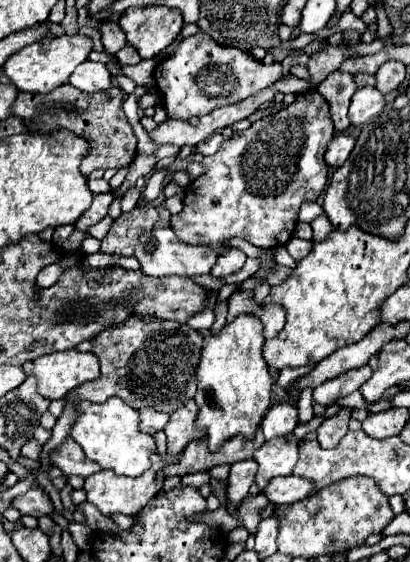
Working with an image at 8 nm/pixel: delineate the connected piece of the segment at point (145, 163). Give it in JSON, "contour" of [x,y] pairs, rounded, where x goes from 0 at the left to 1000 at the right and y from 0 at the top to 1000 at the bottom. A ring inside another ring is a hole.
{"contour":[[[337,274],[337,278],[327,281],[322,295],[317,295],[317,306],[312,306],[302,327],[298,327],[293,335],[283,335],[283,338],[273,342],[273,349],[278,349],[278,352],[298,352],[302,342],[312,342],[317,335],[332,331],[332,320],[337,320],[341,313],[361,313],[361,310],[376,302],[376,292],[380,292],[380,281],[376,281],[376,278],[341,278],[341,274]]]}

